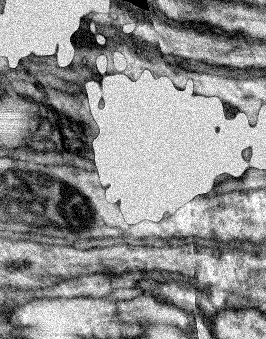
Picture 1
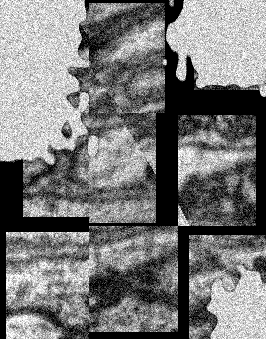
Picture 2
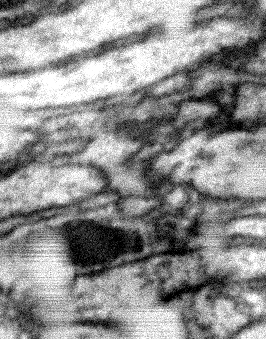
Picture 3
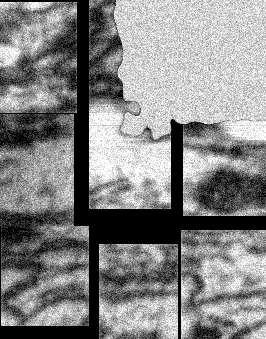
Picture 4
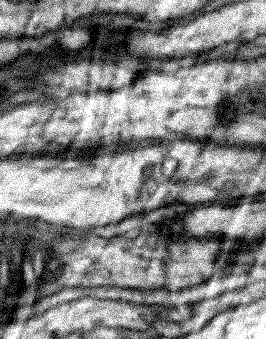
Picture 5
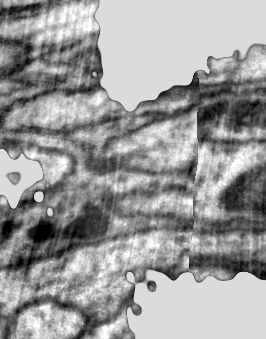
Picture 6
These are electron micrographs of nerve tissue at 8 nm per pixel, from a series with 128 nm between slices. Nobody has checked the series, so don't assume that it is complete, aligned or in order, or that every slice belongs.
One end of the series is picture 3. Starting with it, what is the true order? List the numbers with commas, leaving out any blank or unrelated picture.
3, 6, 2, 1, 4, 5

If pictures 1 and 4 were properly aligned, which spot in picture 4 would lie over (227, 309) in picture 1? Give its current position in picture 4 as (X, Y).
(21, 296)

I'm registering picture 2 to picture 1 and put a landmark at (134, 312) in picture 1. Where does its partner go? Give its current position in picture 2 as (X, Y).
(135, 283)

